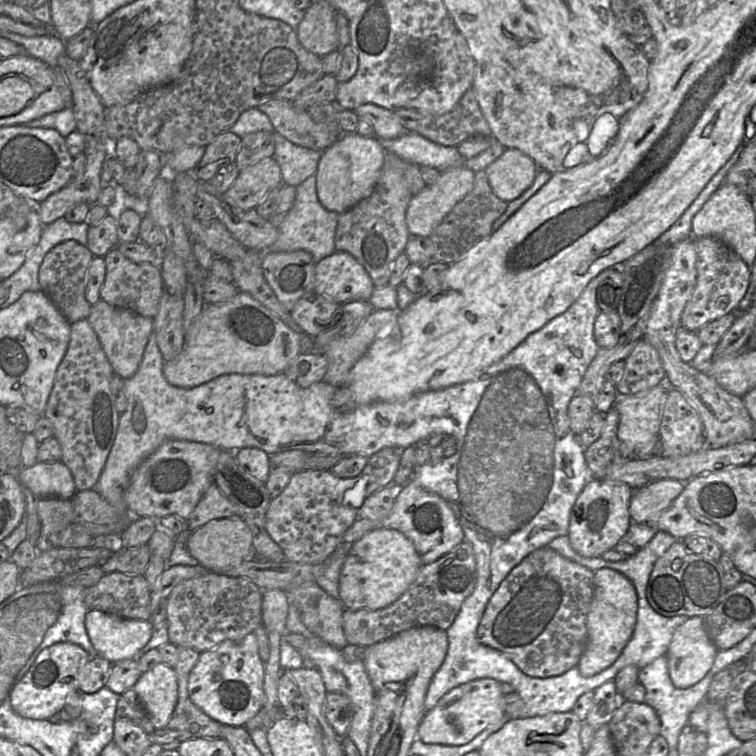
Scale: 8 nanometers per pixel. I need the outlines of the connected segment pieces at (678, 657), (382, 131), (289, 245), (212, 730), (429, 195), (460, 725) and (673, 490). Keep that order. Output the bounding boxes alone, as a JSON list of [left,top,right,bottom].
[[666,617,717,688],[353,104,406,140],[268,175,339,264],[152,699,222,745],[406,167,475,237],[417,678,504,744],[629,479,685,523]]

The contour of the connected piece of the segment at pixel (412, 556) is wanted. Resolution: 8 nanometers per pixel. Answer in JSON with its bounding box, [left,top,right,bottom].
[339,528,423,609]

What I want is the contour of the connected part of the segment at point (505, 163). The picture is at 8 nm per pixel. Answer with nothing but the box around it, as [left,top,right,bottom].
[484,148,538,203]

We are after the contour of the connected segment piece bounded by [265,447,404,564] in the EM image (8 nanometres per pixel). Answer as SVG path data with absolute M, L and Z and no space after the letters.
M386 447L373 454L362 472L351 478L341 478L330 470L305 469L292 473L289 483L280 495L271 499L266 512L265 527L270 537L282 549L286 560L290 562L321 564L336 550L344 533L359 517L359 509L374 492L393 482L399 468L404 449Z

